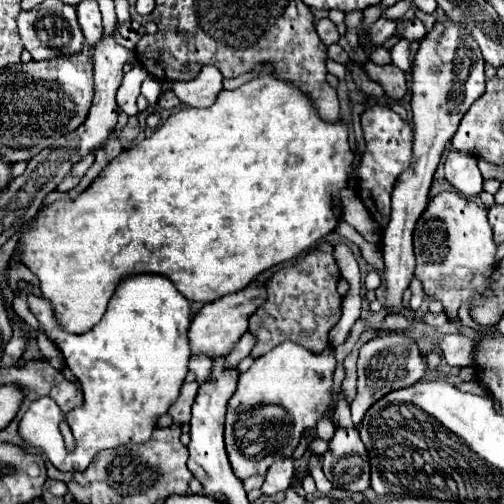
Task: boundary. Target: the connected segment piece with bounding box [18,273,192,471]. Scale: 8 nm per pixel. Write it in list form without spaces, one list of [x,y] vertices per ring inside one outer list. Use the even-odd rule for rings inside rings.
[[[140,273],[132,277],[124,277],[110,303],[106,309],[106,317],[100,319],[90,331],[82,335],[72,335],[62,325],[58,323],[52,303],[44,297],[28,295],[28,307],[42,325],[46,337],[56,343],[56,347],[62,351],[66,365],[72,369],[72,373],[80,379],[82,389],[84,389],[84,405],[78,407],[78,411],[70,411],[63,415],[58,405],[48,396],[30,403],[28,411],[20,419],[18,433],[20,437],[30,445],[46,453],[50,463],[60,469],[60,471],[84,471],[92,457],[110,447],[120,447],[128,443],[144,443],[150,439],[156,421],[160,415],[164,415],[170,405],[178,399],[182,381],[188,373],[188,359],[190,359],[190,349],[188,349],[188,327],[192,321],[192,309],[190,303],[184,295],[178,293],[178,289],[168,281],[164,275],[154,275],[154,273]],[[66,420],[70,425],[74,437],[76,437],[76,451],[68,453],[64,447],[64,439],[59,430],[60,423]]]

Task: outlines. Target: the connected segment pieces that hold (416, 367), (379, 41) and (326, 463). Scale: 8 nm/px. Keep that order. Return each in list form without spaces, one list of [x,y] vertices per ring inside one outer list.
[[[388,333],[368,341],[360,349],[360,357],[358,357],[358,395],[350,405],[352,421],[360,423],[372,403],[376,403],[380,397],[384,397],[394,389],[402,389],[420,381],[424,371],[426,371],[426,361],[412,337],[404,333]]]
[[[378,19],[370,29],[368,29],[368,39],[374,43],[374,45],[384,45],[392,33],[396,31],[396,23],[394,21],[388,21],[388,19]]]
[[[336,429],[334,437],[330,439],[330,449],[322,455],[322,469],[328,481],[336,489],[344,491],[366,491],[370,487],[370,463],[368,453],[364,449],[364,443],[360,441],[360,435],[356,429]]]

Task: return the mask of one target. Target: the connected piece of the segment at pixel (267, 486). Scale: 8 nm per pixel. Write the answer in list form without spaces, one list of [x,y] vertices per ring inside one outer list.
[[[284,459],[278,461],[276,465],[272,465],[266,473],[266,481],[262,485],[262,493],[264,495],[274,495],[278,491],[286,491],[288,485],[292,483],[294,477],[294,463],[292,459]]]

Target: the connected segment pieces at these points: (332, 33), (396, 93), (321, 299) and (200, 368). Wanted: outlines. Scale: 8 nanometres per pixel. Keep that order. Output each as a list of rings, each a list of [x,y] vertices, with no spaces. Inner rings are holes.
[[[324,17],[324,19],[320,19],[320,21],[316,23],[316,31],[318,31],[318,35],[320,35],[320,39],[322,39],[322,43],[324,43],[326,47],[332,45],[332,43],[336,43],[336,41],[340,39],[340,33],[338,33],[336,25],[334,25],[328,17]]]
[[[366,61],[364,63],[364,71],[368,73],[368,77],[372,81],[382,85],[382,89],[386,91],[386,95],[390,99],[400,101],[406,95],[406,91],[408,91],[406,77],[404,77],[404,73],[396,65],[390,63],[390,65],[382,65],[380,67],[380,65],[374,65],[372,61]]]
[[[322,243],[306,257],[298,259],[290,267],[278,269],[266,281],[266,301],[250,315],[248,331],[254,335],[256,345],[252,349],[252,357],[258,359],[276,345],[284,341],[292,341],[300,347],[310,349],[312,353],[322,353],[330,347],[328,333],[340,319],[342,297],[336,291],[340,279],[338,265],[334,261],[334,245]]]
[[[194,355],[194,357],[190,359],[190,371],[196,375],[196,383],[202,385],[202,383],[210,377],[212,359],[206,357],[206,355]]]

